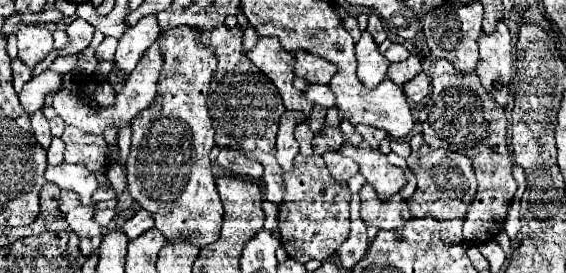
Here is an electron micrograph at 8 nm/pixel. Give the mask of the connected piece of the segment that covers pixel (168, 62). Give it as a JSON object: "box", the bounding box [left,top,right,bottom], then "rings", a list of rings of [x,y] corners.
{"box":[129,25,223,247],"rings":[[[187,25],[175,27],[167,31],[163,37],[163,73],[159,77],[157,97],[151,101],[151,107],[143,109],[137,119],[131,121],[133,141],[129,153],[129,193],[143,209],[147,209],[155,217],[155,227],[167,237],[167,243],[175,243],[175,239],[187,239],[187,243],[195,243],[195,247],[207,247],[219,239],[221,221],[223,221],[223,205],[219,193],[215,189],[215,177],[211,171],[209,153],[215,145],[213,127],[207,113],[207,91],[211,73],[217,67],[215,53],[199,43],[199,31],[189,29]]]}

